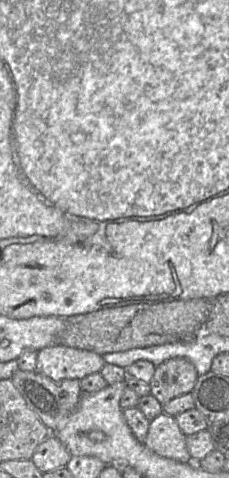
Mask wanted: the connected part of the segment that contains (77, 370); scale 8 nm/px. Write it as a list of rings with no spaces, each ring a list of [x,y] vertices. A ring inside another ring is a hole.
[[[54,344],[37,352],[36,370],[52,380],[77,379],[101,371],[103,356],[72,347]]]

